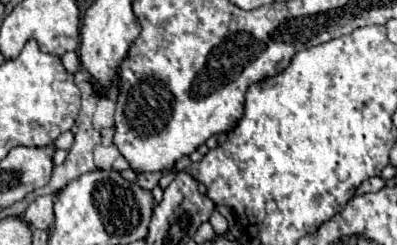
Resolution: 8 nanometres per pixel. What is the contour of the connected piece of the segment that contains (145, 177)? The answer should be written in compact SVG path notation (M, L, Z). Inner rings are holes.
M140 172L140 174L138 174L138 184L140 184L142 188L152 190L152 188L158 184L158 180L162 178L162 174L164 174L164 172Z

